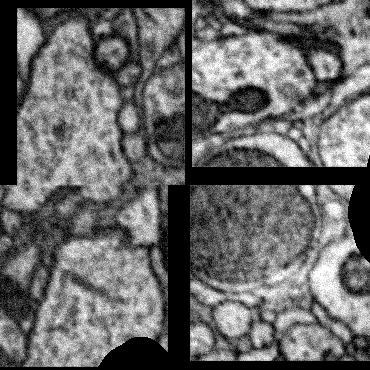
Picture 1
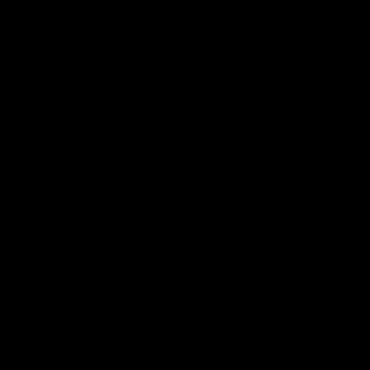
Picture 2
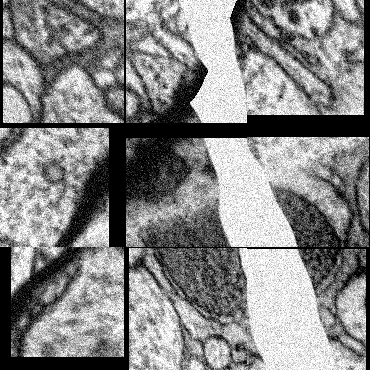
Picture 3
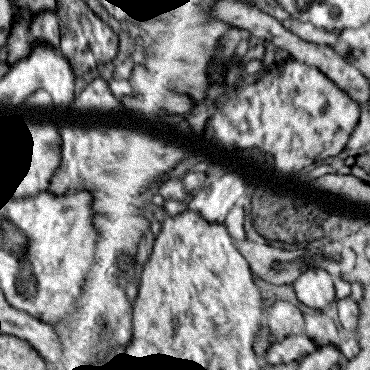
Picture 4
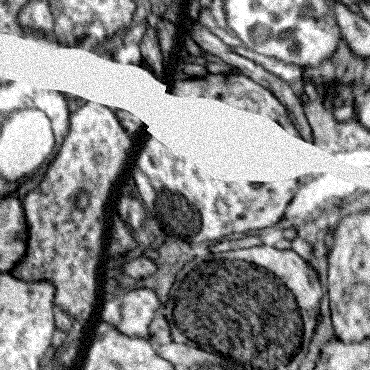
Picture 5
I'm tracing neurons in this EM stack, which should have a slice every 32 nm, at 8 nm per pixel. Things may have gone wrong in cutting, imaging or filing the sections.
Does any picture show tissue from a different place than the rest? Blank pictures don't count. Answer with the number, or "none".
none

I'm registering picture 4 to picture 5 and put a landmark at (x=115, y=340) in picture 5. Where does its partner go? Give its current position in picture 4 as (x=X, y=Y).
(x=200, y=231)

